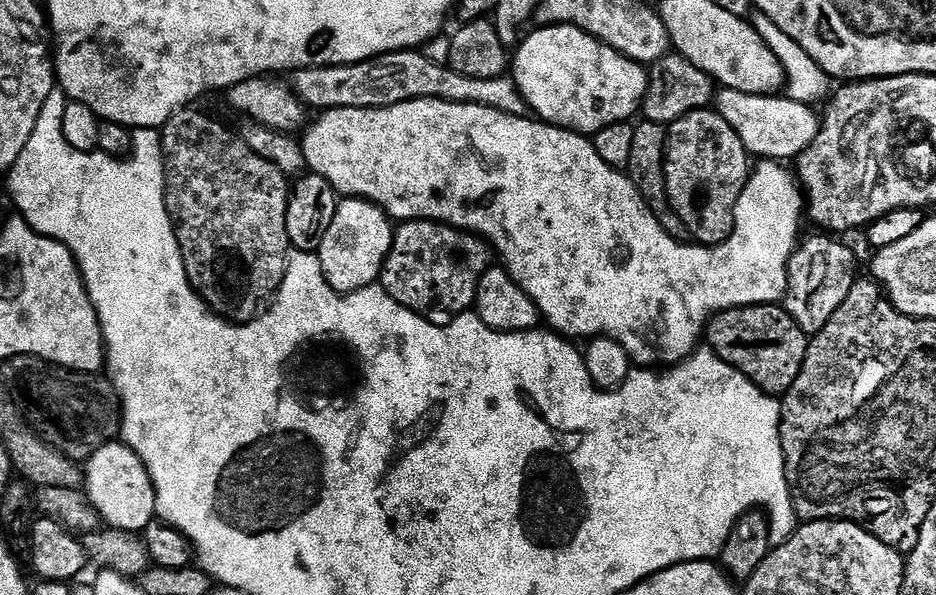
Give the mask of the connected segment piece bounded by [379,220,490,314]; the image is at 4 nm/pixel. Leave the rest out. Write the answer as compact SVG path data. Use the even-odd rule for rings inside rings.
M409 220L395 229L392 249L384 258L379 283L399 304L421 314L448 296L456 267L471 256L484 256L490 252L483 239L449 224L437 224L434 220Z

